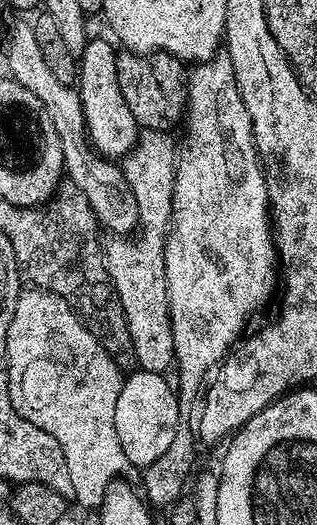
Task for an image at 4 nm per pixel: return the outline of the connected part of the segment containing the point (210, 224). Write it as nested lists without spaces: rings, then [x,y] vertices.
[[[217,53],[213,59],[193,68],[186,79],[188,110],[182,127],[184,139],[182,135],[182,146],[176,161],[172,223],[168,227],[168,240],[164,242],[164,276],[168,286],[168,312],[176,354],[174,371],[180,374],[180,428],[178,433],[174,433],[174,442],[170,444],[170,449],[166,449],[166,453],[162,453],[158,461],[142,471],[142,491],[147,502],[153,508],[164,509],[171,508],[173,503],[179,501],[193,478],[192,462],[196,459],[196,447],[198,448],[198,439],[193,431],[194,412],[210,376],[245,334],[244,326],[247,325],[248,318],[271,297],[272,290],[275,287],[277,290],[278,287],[278,256],[268,205],[268,182],[262,161],[256,154],[256,142],[252,140],[250,113],[246,113],[242,93],[238,93],[234,65],[230,63],[228,54]]]

